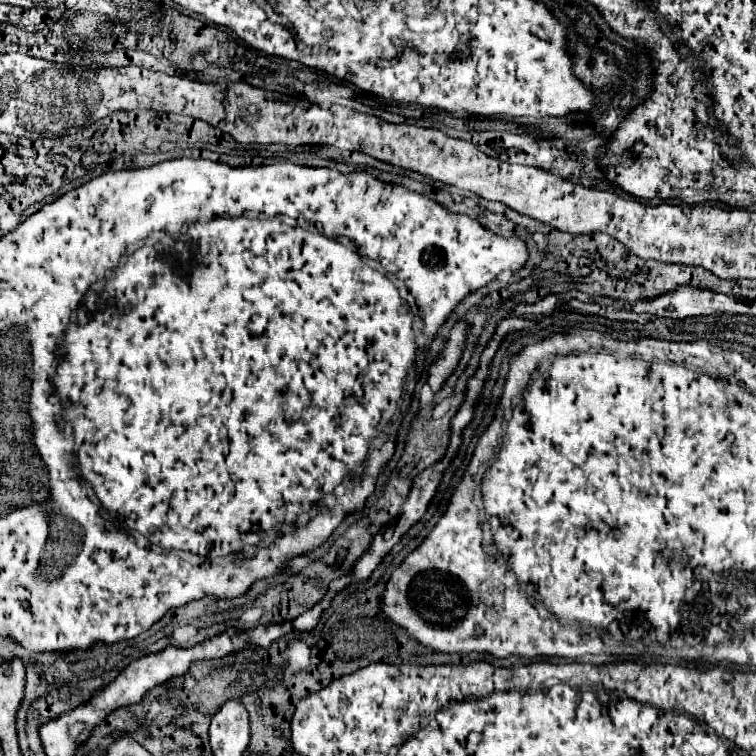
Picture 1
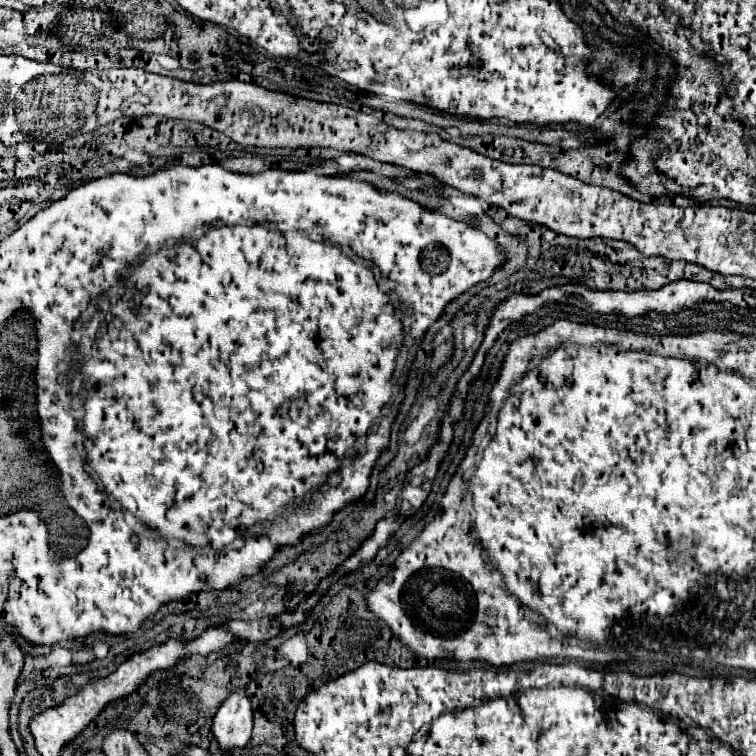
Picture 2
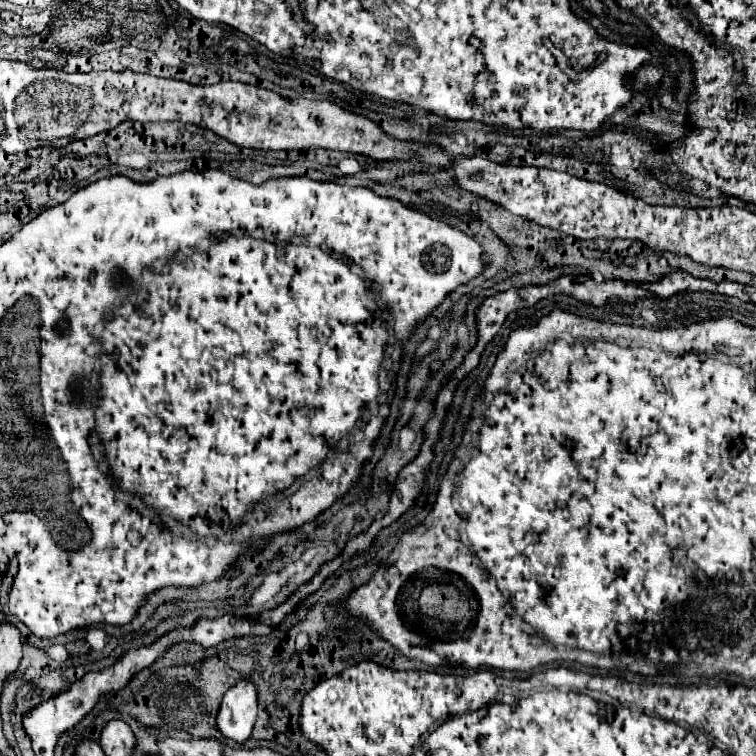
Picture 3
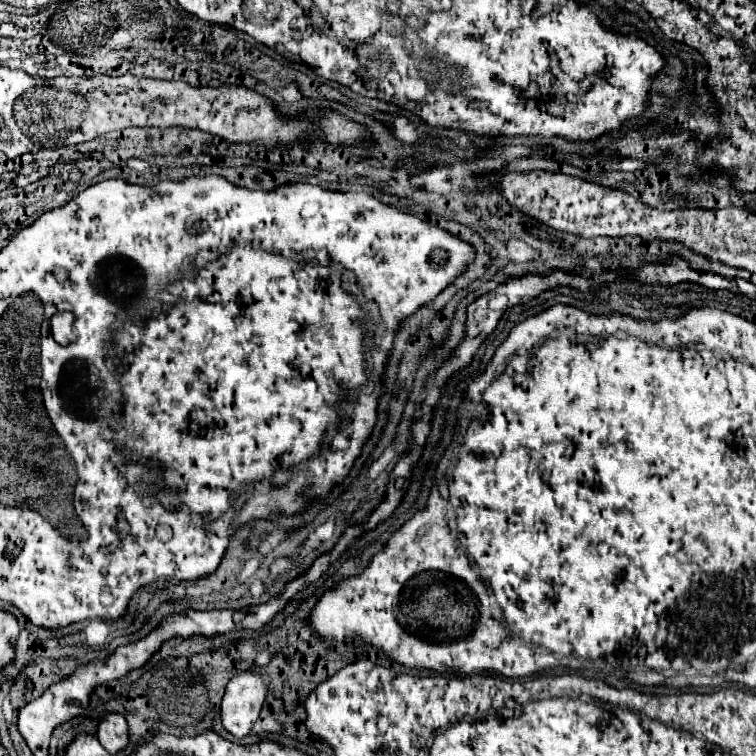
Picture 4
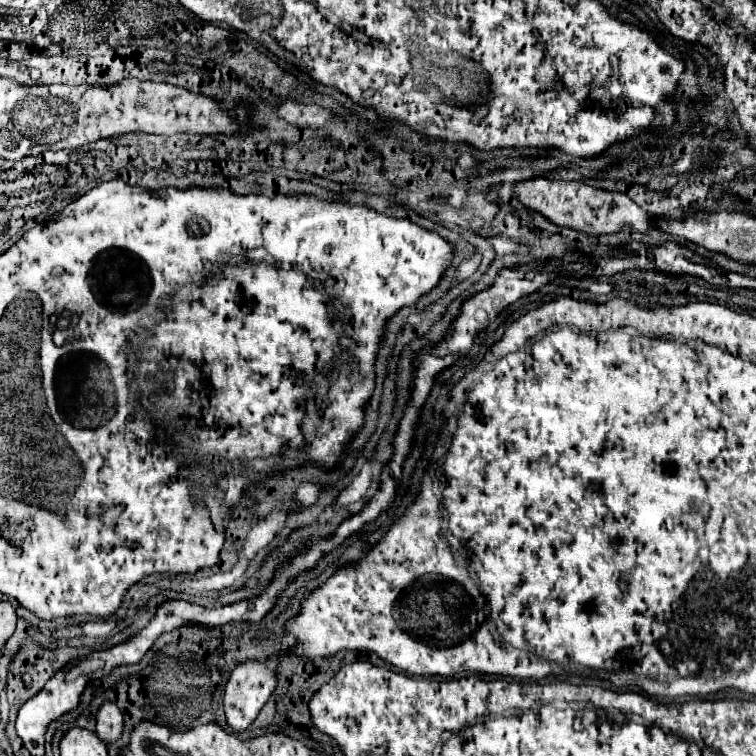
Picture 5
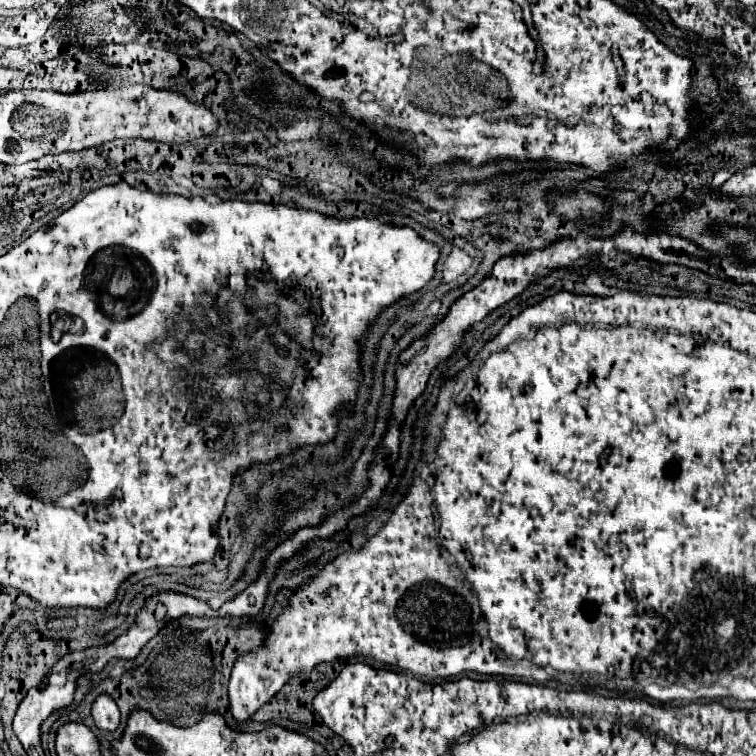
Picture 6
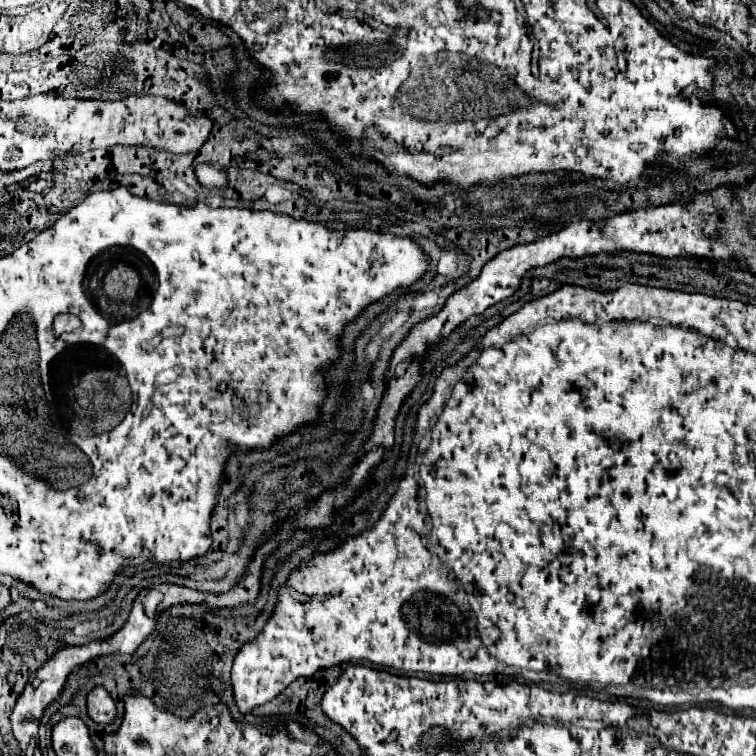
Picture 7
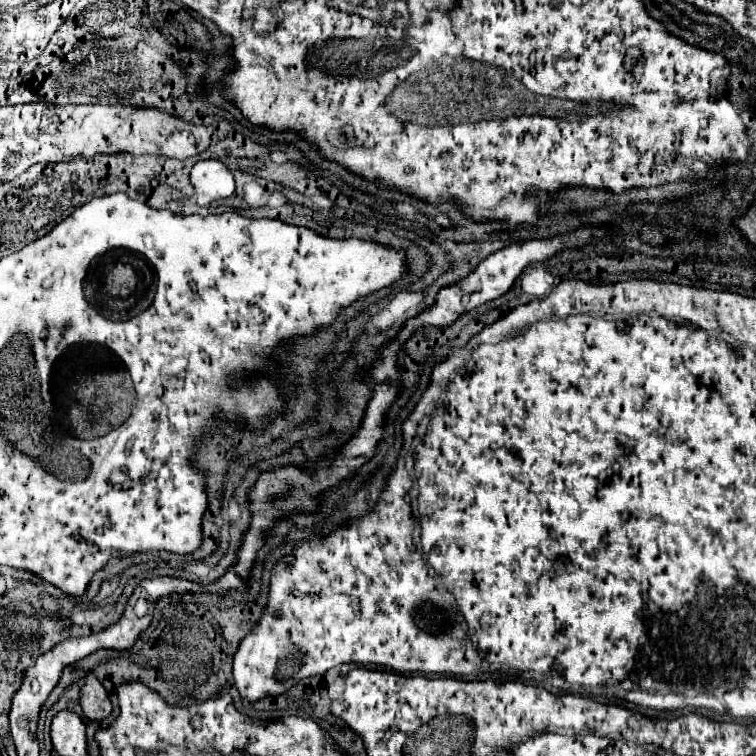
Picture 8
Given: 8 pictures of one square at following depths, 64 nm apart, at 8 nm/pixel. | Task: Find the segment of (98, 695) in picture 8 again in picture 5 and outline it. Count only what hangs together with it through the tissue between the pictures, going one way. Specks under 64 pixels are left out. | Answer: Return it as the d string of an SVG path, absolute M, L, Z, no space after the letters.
M112 702L104 704L96 716L98 738L104 744L114 744L122 738L122 728L124 728L124 718L122 718L122 712L118 710L118 706Z

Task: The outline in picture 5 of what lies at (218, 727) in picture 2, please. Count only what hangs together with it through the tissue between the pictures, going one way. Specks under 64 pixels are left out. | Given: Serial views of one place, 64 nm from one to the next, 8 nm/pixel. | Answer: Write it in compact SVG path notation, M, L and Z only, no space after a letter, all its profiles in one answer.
M272 660L268 664L258 664L258 662L244 662L240 664L228 684L226 684L226 694L224 694L224 714L226 714L226 724L242 734L248 730L248 726L256 720L256 714L262 710L262 706L266 704L266 700L270 698L270 694L274 692L276 688L276 666L278 666L278 660Z

